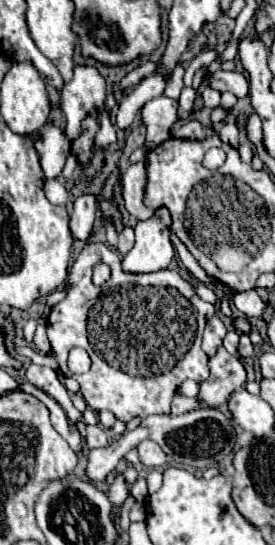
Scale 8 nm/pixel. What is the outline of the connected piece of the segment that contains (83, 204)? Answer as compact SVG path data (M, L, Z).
M84 192L74 200L74 210L70 214L70 230L74 238L88 240L96 212L96 198L90 192Z

